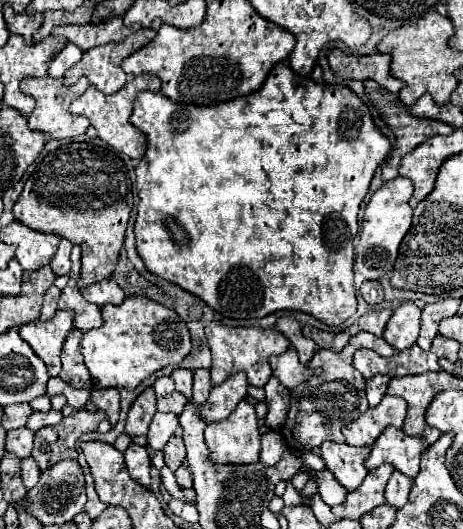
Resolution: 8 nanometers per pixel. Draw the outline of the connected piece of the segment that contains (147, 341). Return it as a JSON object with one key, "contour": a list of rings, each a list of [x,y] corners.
{"contour":[[[142,295],[128,297],[122,305],[102,307],[104,325],[90,329],[82,337],[84,365],[96,387],[108,389],[136,389],[146,377],[166,365],[178,365],[190,353],[190,333],[174,309],[154,303]]]}

